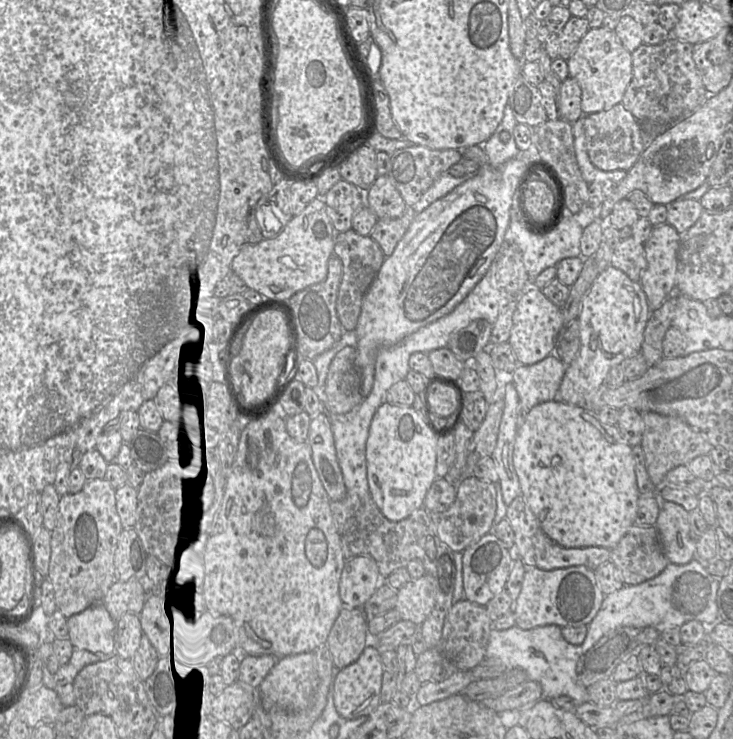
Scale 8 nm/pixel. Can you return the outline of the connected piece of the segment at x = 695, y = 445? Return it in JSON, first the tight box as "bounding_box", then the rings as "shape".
{"bounding_box":[641,412,712,488],"shape":[[[656,412],[643,413],[645,429],[641,442],[645,454],[646,470],[652,483],[659,488],[667,473],[679,465],[687,465],[697,456],[709,454],[712,444],[683,419]]]}

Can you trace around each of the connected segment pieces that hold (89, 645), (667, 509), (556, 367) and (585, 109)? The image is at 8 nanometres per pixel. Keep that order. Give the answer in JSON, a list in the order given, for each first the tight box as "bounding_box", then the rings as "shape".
[{"bounding_box":[67,602,116,657],"shape":[[[101,602],[67,618],[67,627],[68,639],[75,649],[102,657],[115,654],[116,621]]]},{"bounding_box":[656,501,696,564],"shape":[[[666,501],[662,504],[656,527],[670,563],[687,564],[696,556],[696,539],[690,532],[689,511]]]},{"bounding_box":[513,353,566,417],"shape":[[[556,353],[535,364],[519,364],[513,371],[513,384],[523,407],[523,417],[535,405],[558,399],[566,367]]]},{"bounding_box":[567,27,633,115],"shape":[[[604,27],[590,28],[567,60],[567,64],[569,77],[575,79],[581,88],[581,110],[584,115],[606,111],[620,104],[633,77],[631,53],[624,48],[614,30]]]}]

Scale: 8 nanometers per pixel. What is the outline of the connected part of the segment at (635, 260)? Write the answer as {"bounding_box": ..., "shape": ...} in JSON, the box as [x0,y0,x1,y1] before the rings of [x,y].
{"bounding_box":[610,236,647,282],"shape":[[[632,236],[622,240],[613,250],[610,265],[624,272],[632,281],[639,282],[647,267],[644,243]]]}

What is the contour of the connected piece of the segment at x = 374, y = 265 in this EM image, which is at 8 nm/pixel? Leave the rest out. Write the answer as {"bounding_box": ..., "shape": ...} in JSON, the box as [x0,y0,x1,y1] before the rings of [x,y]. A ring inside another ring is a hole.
{"bounding_box":[334,228,386,331],"shape":[[[352,228],[337,235],[334,254],[341,259],[343,265],[336,310],[343,329],[352,331],[358,325],[364,296],[379,272],[386,256],[374,239],[370,236],[362,236]]]}

